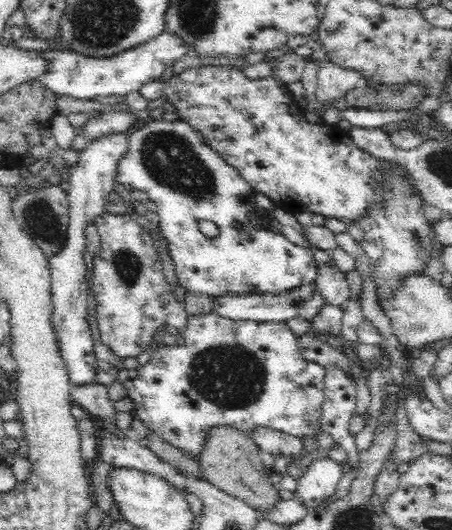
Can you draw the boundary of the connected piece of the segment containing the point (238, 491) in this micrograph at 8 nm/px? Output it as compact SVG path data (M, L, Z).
M224 424L211 427L206 432L197 460L207 482L252 508L269 508L280 499L278 489L271 483L262 464L257 443L246 432Z

